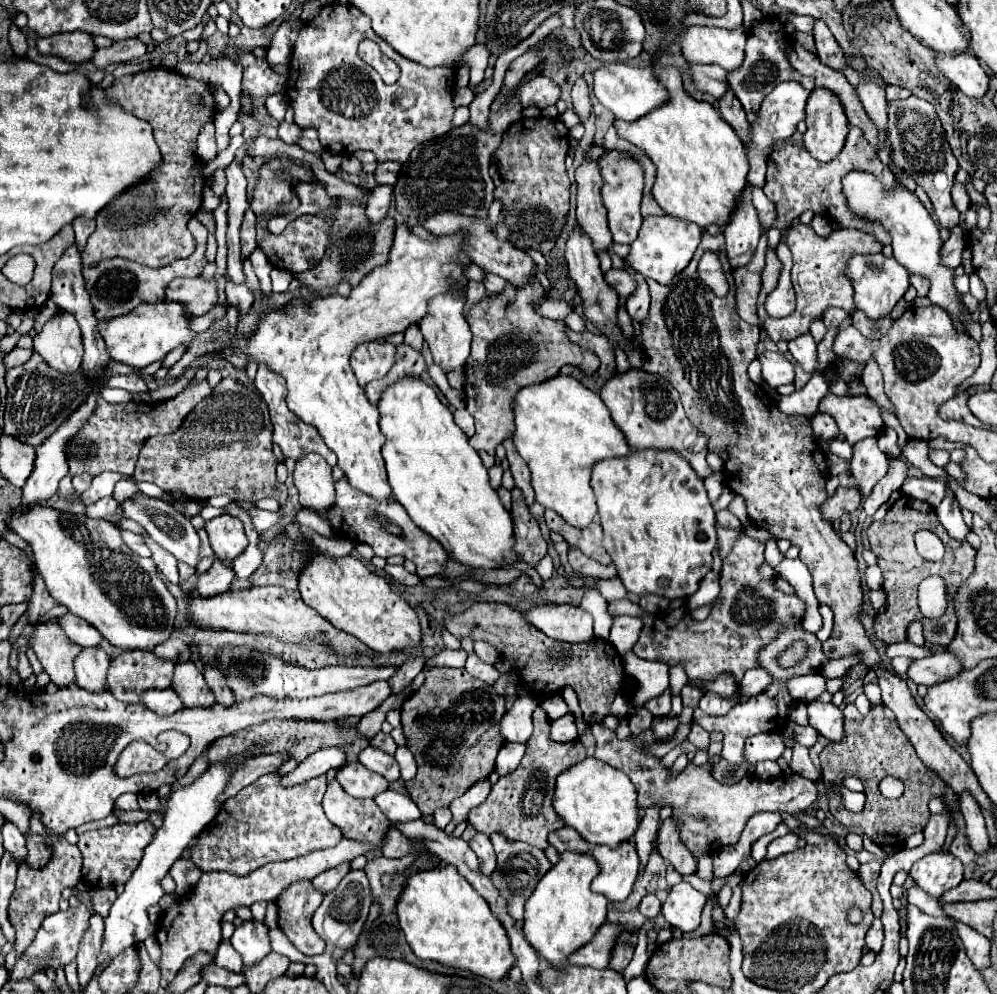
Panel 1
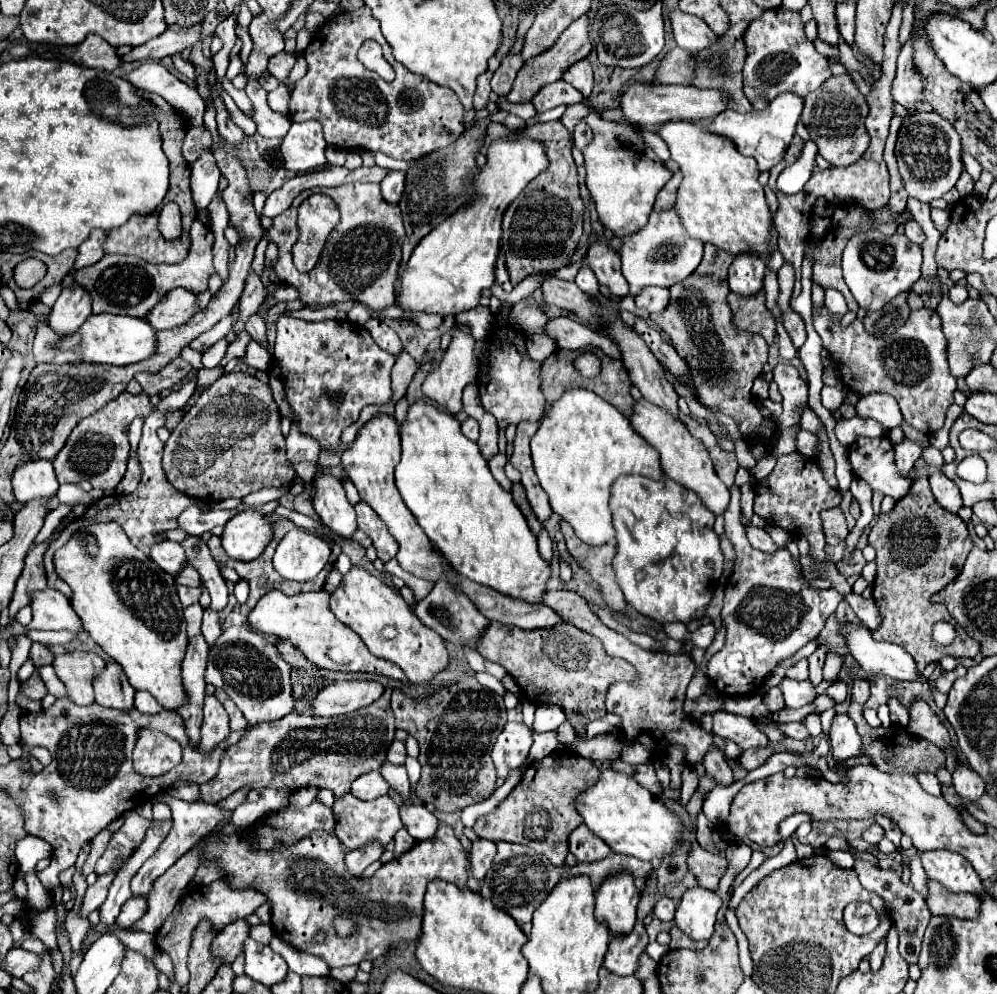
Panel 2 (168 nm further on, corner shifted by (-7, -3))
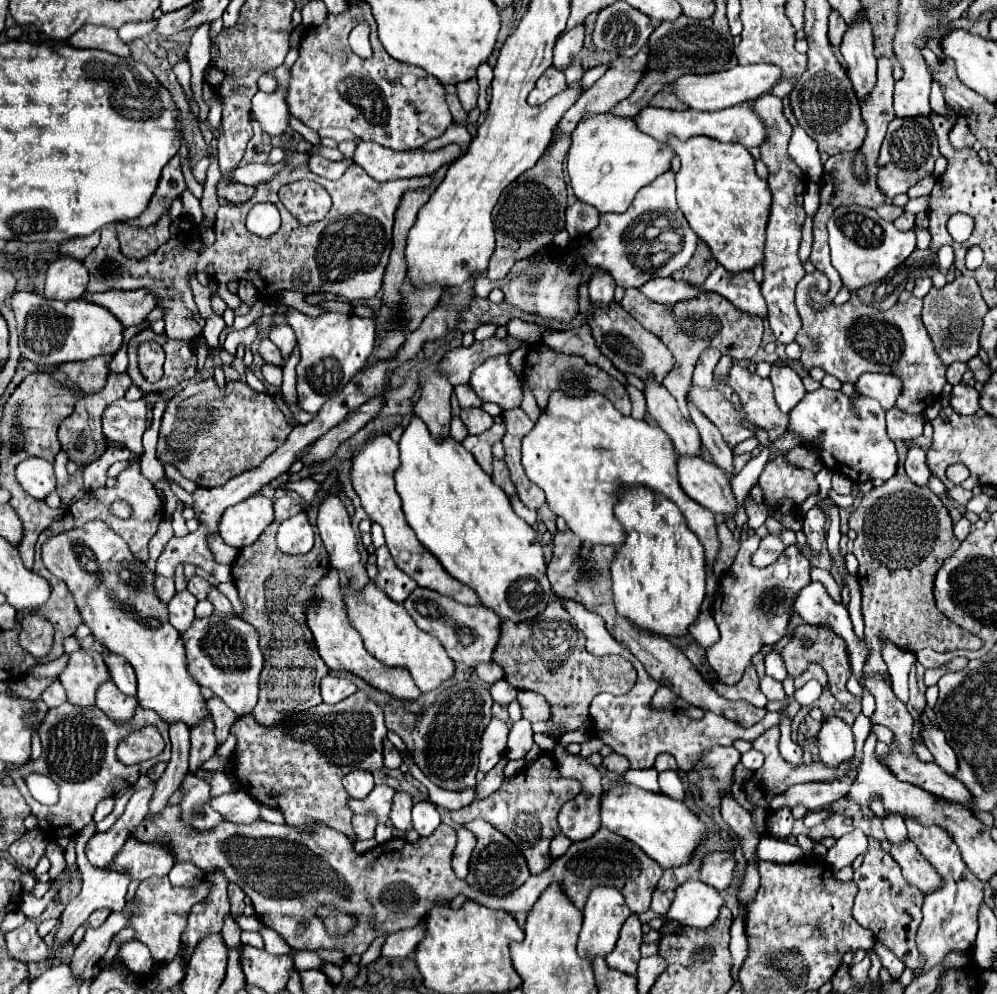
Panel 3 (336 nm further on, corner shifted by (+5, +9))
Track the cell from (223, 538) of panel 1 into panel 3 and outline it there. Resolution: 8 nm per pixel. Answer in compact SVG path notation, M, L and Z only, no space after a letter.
M253 495L223 513L223 519L219 521L219 535L227 545L241 549L255 543L271 521L273 501L263 495Z

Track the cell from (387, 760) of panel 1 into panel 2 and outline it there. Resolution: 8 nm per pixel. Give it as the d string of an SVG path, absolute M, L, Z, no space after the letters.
M385 763L381 767L381 775L389 783L389 787L395 789L401 795L403 803L409 805L411 803L411 785L409 785L409 779L407 779L405 767L395 767L393 763Z

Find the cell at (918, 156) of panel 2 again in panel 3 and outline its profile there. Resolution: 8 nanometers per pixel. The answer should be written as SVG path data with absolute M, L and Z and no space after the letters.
M895 117L889 123L885 141L881 145L879 161L877 161L879 163L877 183L887 197L905 193L909 187L913 187L923 177L933 175L933 165L935 165L935 159L939 157L939 143L937 143L935 129L931 127L929 121L931 121L929 117L919 117L919 119Z

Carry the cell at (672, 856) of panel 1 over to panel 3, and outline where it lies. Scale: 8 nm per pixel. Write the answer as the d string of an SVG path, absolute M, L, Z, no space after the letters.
M713 851L703 857L701 863L701 881L715 887L717 891L723 891L733 881L733 869L735 869L735 857L725 851Z

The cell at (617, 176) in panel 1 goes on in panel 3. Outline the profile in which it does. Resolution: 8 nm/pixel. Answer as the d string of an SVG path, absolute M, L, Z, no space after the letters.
M603 113L603 115L587 115L587 119L581 119L581 123L571 133L571 149L567 155L567 173L571 177L571 187L575 191L575 197L579 201L585 201L593 205L599 213L623 213L633 203L635 193L649 185L653 179L657 179L661 173L665 173L671 167L673 149L665 143L659 143L651 135L639 131L639 127L633 123L633 119L619 119L617 115Z

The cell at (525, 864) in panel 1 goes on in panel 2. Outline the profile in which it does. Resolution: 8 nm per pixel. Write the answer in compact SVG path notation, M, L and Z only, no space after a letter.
M497 841L497 855L493 859L491 869L487 871L479 895L493 901L493 905L505 913L509 913L519 925L529 923L533 911L547 899L553 887L563 879L565 869L551 865L551 861L527 845L515 845L507 841Z

